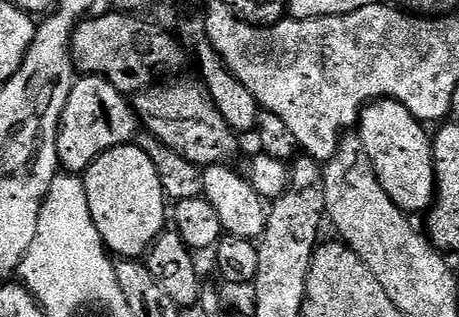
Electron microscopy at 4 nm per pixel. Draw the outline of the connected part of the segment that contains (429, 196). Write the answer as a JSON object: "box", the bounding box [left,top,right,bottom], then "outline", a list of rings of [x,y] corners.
{"box":[356,99,434,215],"outline":[[[389,99],[369,102],[356,126],[356,135],[364,143],[368,159],[372,159],[380,187],[388,191],[392,203],[407,215],[425,214],[434,204],[434,147],[431,134],[426,134],[426,129],[427,126],[417,121],[408,107]]]}

